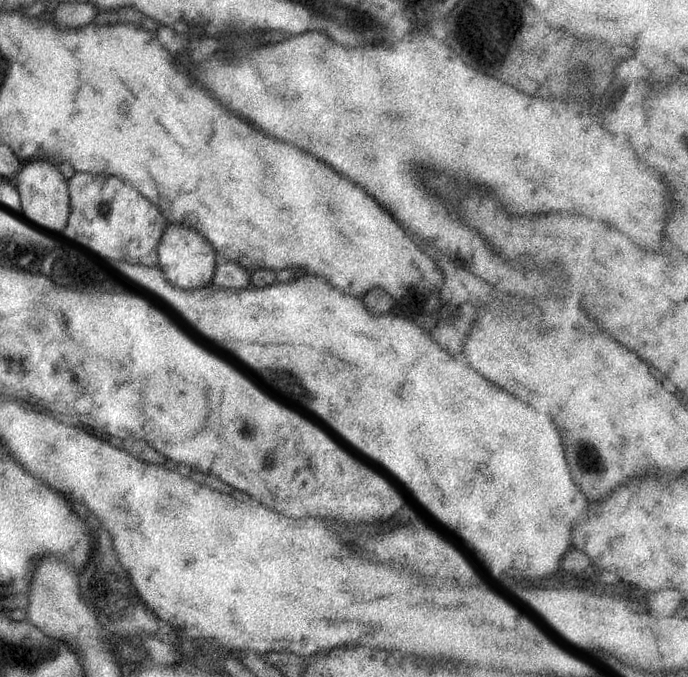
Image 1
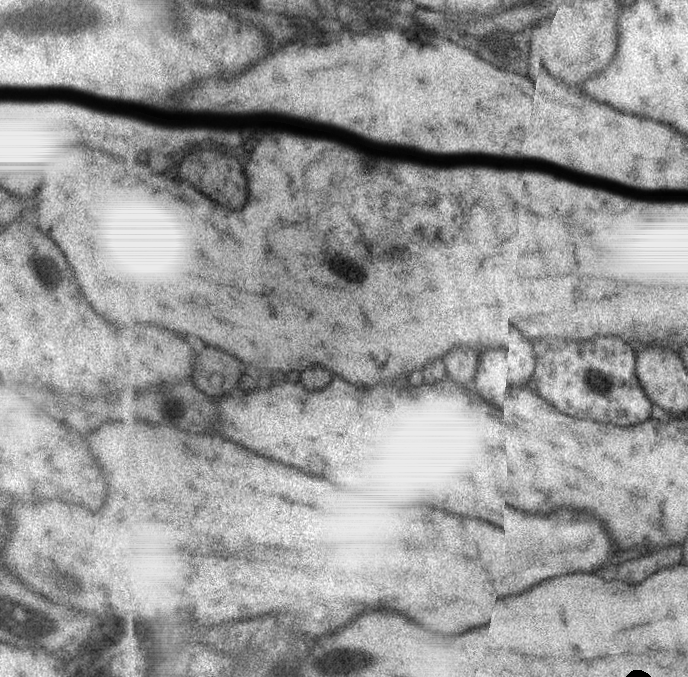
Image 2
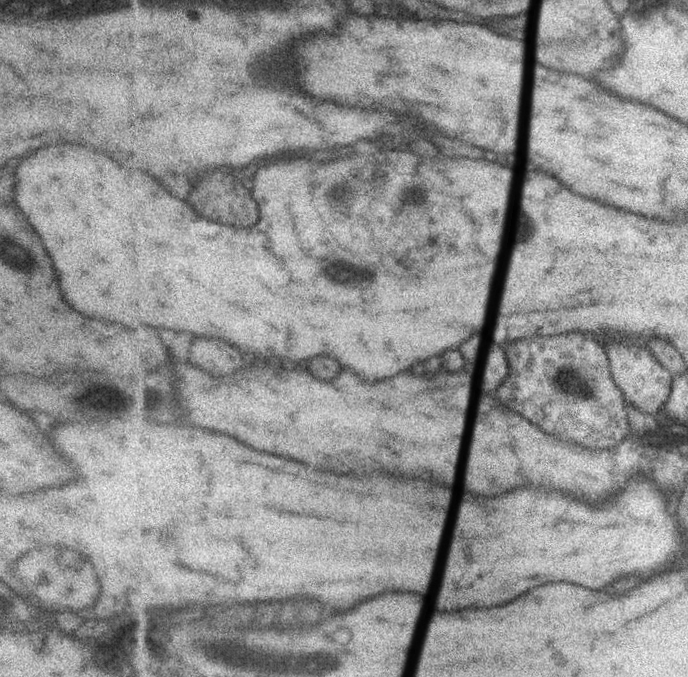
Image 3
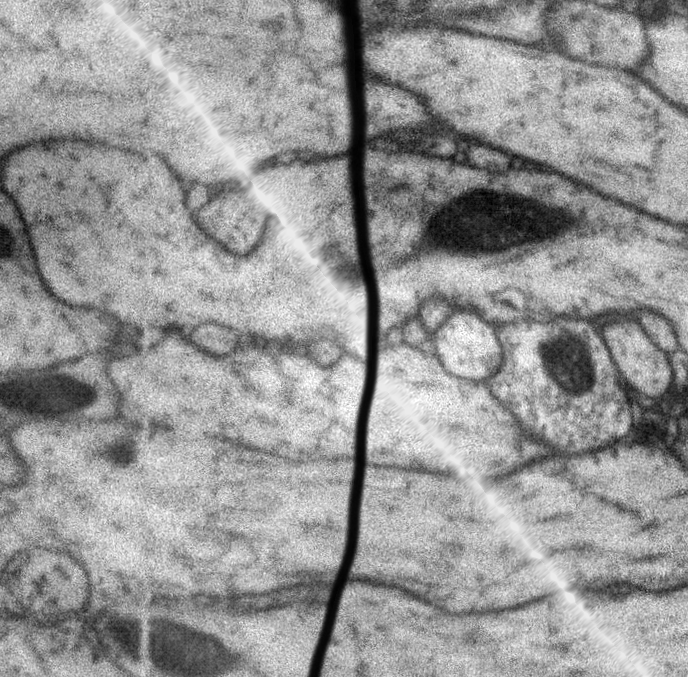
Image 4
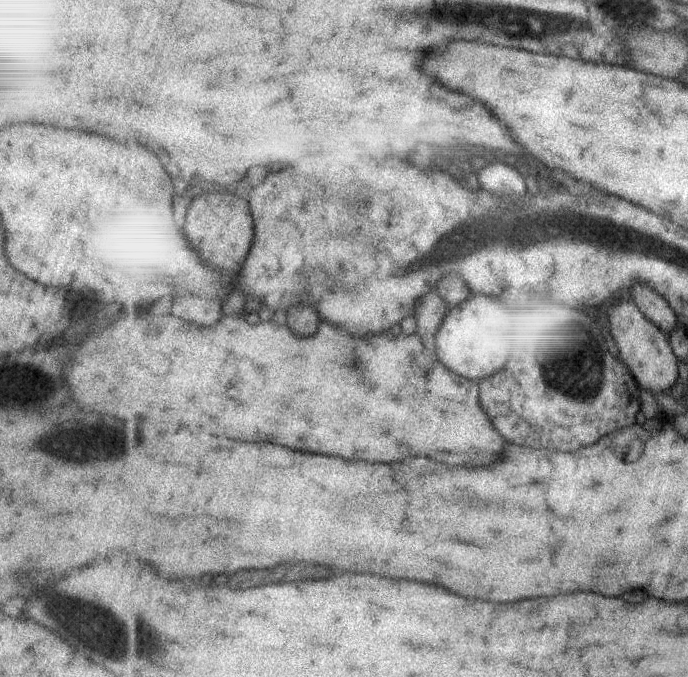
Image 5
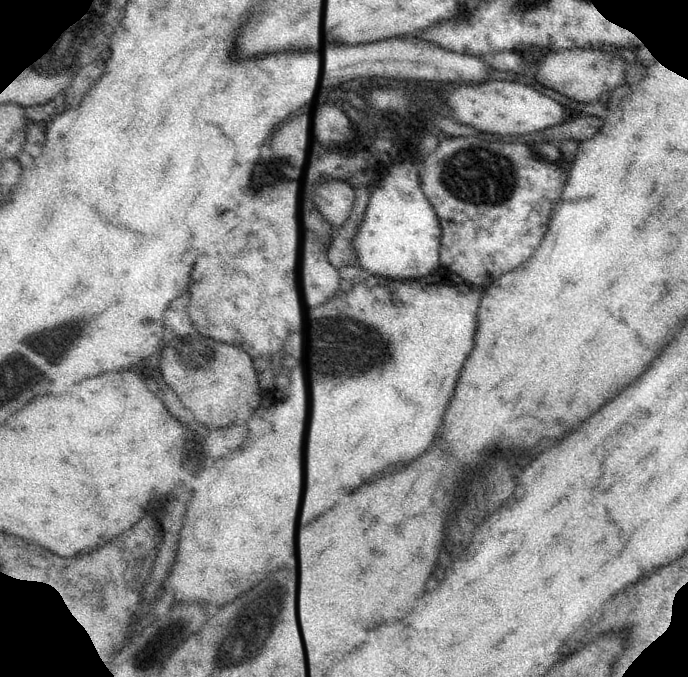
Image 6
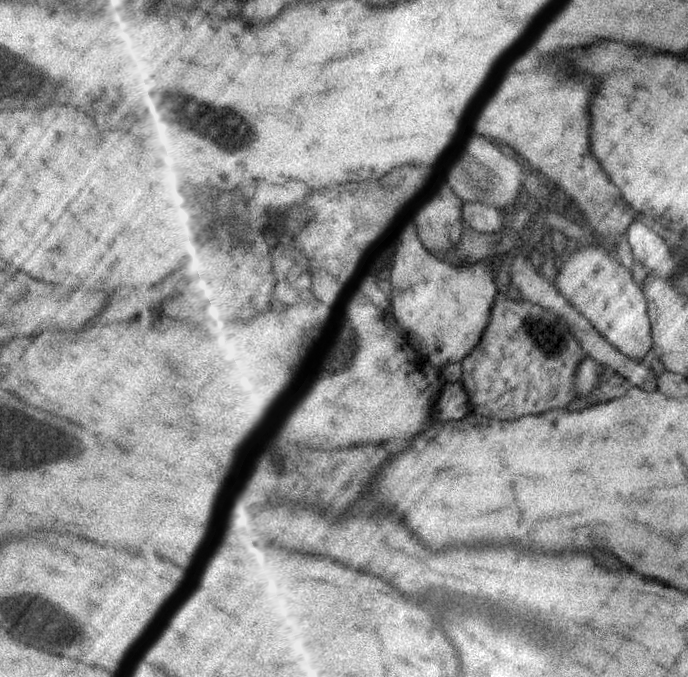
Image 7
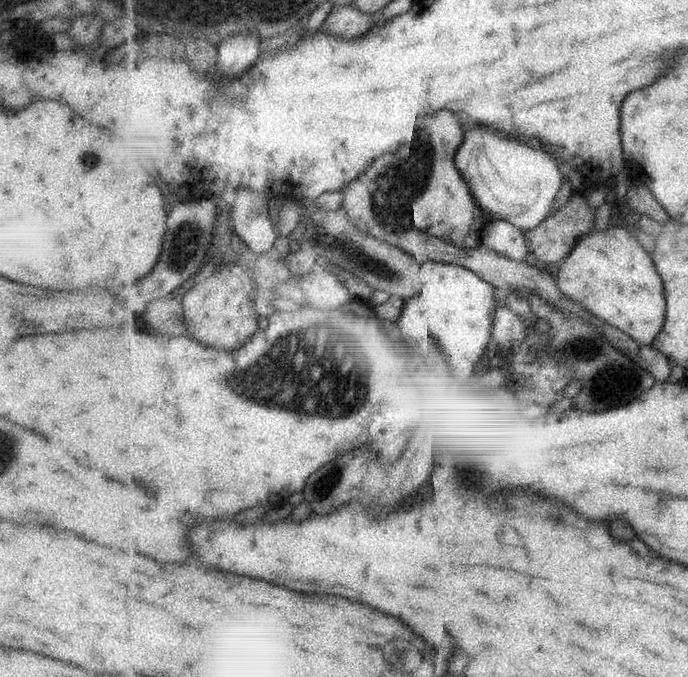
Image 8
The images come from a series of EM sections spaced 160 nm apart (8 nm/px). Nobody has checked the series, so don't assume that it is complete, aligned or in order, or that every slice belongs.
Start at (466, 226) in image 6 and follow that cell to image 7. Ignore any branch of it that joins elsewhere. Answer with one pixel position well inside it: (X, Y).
(528, 364)

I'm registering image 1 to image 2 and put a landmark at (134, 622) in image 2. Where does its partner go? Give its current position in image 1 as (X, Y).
(616, 128)

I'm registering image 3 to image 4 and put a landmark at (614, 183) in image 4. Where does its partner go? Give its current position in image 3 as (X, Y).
(614, 187)

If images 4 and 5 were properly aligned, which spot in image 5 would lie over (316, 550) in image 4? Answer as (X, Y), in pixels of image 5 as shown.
(294, 543)

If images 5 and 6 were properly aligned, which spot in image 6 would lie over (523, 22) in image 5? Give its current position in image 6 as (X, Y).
(218, 1)

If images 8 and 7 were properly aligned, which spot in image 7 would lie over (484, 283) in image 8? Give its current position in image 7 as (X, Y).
(463, 282)

